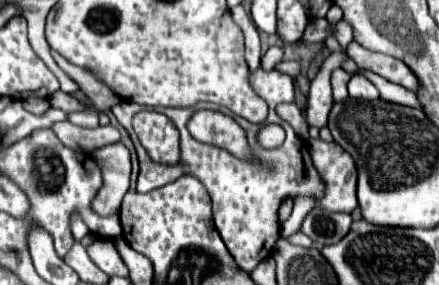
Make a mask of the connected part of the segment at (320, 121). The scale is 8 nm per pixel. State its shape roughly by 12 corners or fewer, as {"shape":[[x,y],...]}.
{"shape":[[333,52],[311,82],[307,124],[327,124],[333,106],[329,76],[345,54]]}

